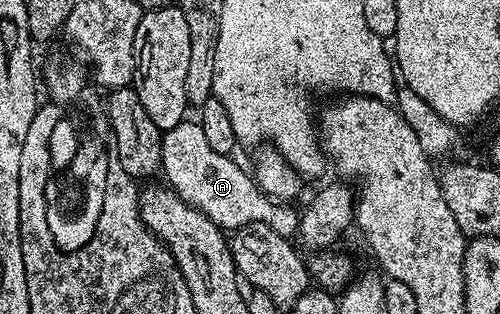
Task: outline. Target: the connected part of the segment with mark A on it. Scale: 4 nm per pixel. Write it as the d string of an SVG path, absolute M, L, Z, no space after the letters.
M199 121L174 125L174 129L163 132L163 137L160 171L167 185L186 205L200 210L223 232L231 233L251 223L265 223L279 235L292 237L297 234L300 225L297 208L264 192L255 178L235 163L232 155L217 153L206 142L206 133L202 133Z

